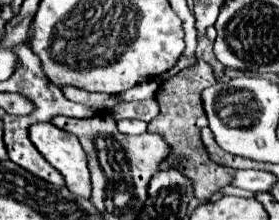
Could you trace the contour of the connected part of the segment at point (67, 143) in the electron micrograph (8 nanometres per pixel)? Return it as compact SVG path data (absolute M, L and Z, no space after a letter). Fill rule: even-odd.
M35 123L29 127L29 139L37 151L67 181L67 189L83 199L91 197L91 179L87 157L75 135L57 129L51 123Z

